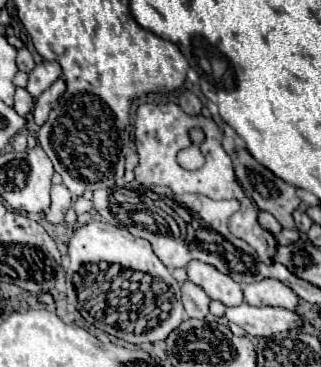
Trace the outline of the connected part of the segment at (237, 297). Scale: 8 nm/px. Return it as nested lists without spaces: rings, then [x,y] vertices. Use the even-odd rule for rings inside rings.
[[[190,261],[186,271],[188,271],[188,279],[200,285],[210,299],[218,299],[228,307],[240,305],[244,301],[240,285],[230,275],[220,273],[216,267],[210,267],[208,263],[202,261]]]

